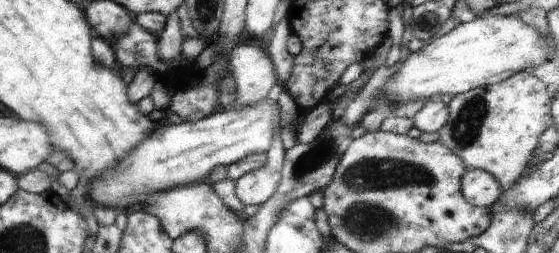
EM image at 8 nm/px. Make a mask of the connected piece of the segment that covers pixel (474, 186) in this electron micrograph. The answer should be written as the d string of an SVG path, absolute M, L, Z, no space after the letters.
M467 170L461 181L462 195L470 205L483 208L490 207L502 195L502 189L497 179L488 171Z

